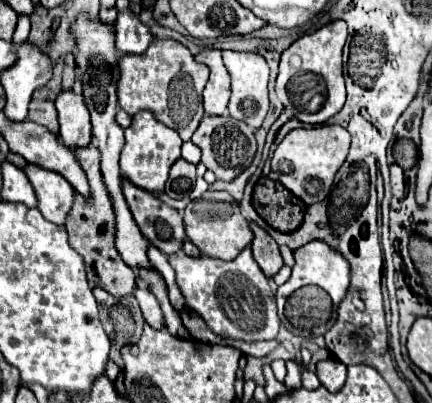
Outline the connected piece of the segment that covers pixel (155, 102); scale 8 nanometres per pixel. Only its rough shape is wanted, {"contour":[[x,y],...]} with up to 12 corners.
{"contour":[[170,38],[122,54],[118,104],[190,140],[208,66]]}

